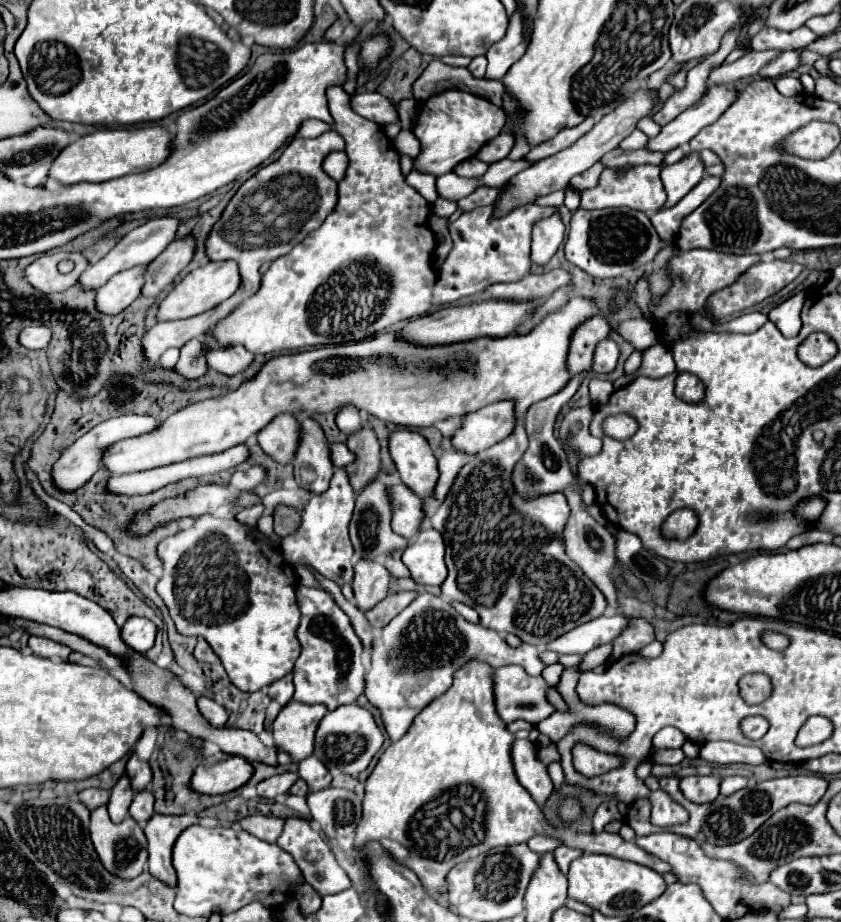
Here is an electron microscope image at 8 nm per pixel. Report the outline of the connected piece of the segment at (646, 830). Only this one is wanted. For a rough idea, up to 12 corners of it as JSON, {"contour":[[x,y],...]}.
{"contour":[[639,799],[630,806],[627,822],[636,836],[660,828],[649,822],[651,803]]}

